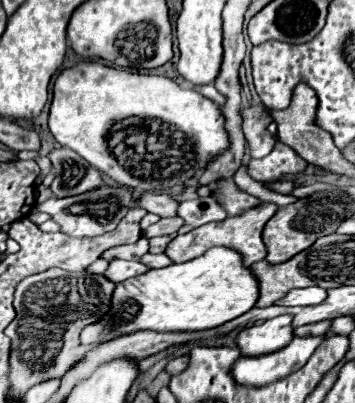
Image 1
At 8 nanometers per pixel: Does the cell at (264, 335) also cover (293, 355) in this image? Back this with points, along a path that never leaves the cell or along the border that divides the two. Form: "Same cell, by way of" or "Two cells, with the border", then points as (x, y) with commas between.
Two cells, with the border (240, 354), (247, 357), (271, 354), (276, 352), (276, 350), (288, 347), (293, 338)

